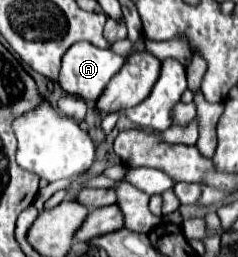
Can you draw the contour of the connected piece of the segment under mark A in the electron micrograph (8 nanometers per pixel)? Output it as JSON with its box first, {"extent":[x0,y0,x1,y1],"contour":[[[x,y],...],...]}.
{"extent":[58,43,124,101],"contour":[[[76,43],[64,53],[58,83],[68,95],[96,101],[122,65],[124,57],[110,49],[98,49],[92,43]]]}

